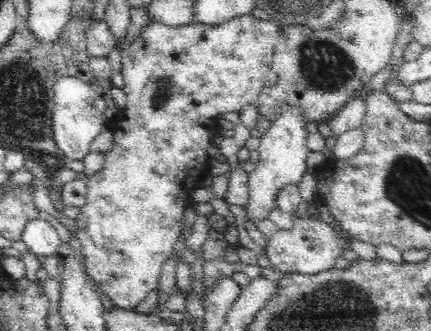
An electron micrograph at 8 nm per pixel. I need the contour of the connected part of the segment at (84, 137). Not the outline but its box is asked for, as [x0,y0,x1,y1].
[51,75,105,160]

